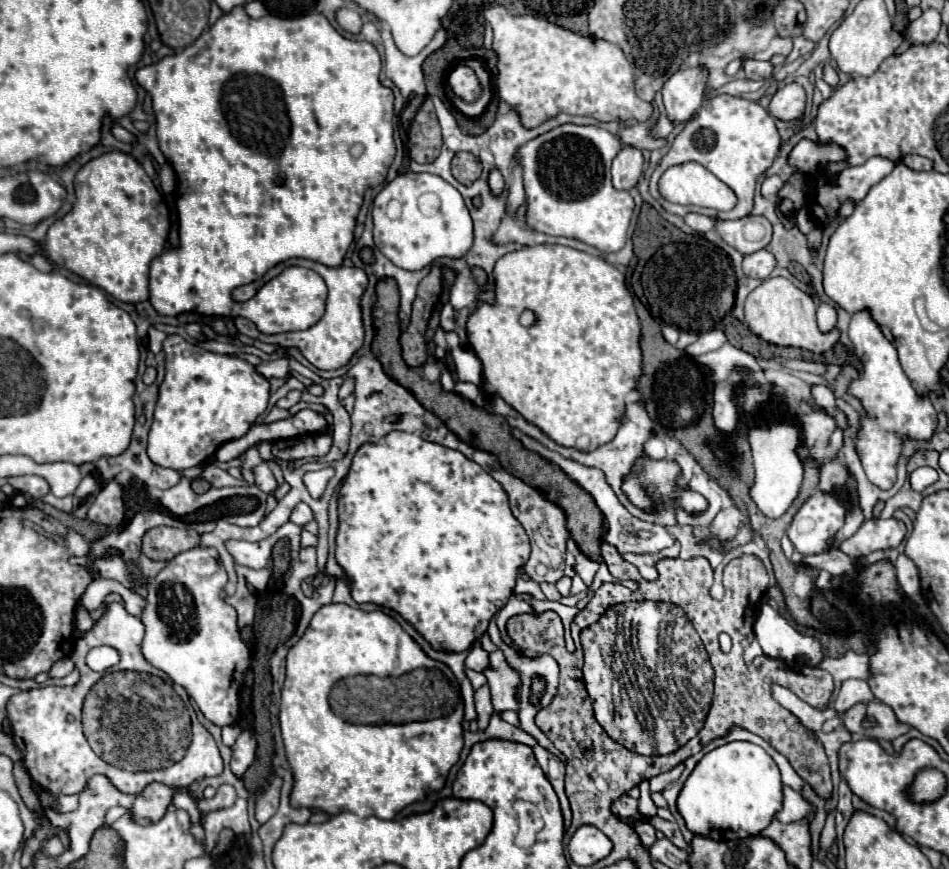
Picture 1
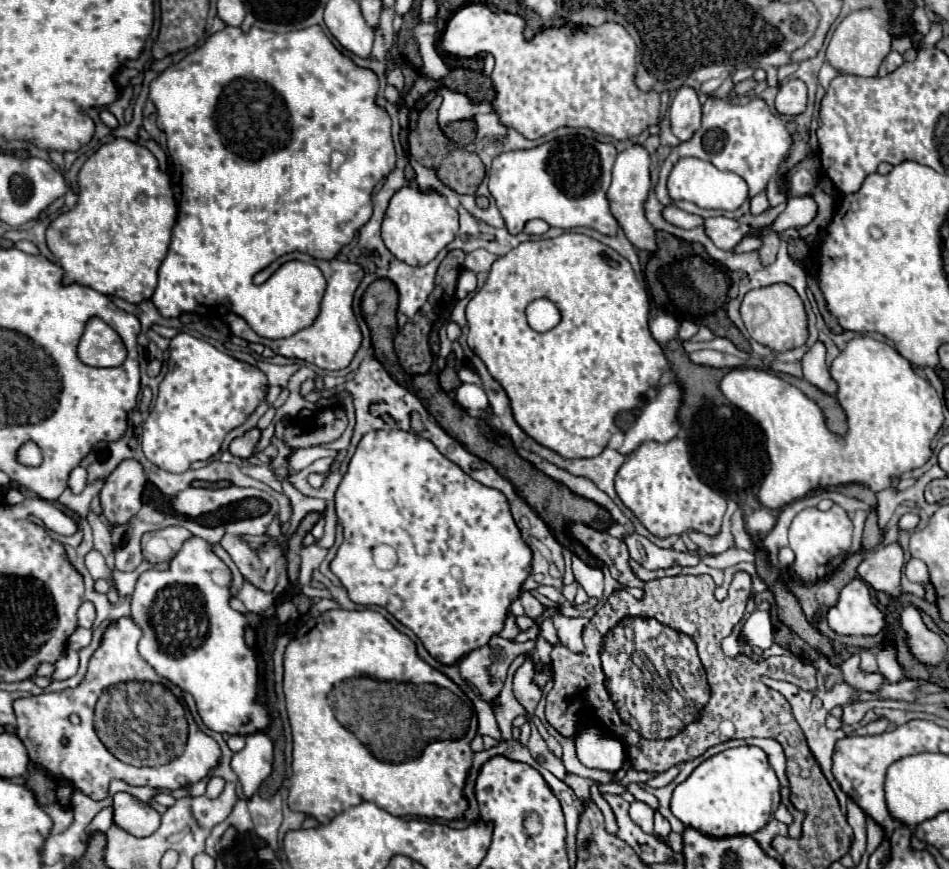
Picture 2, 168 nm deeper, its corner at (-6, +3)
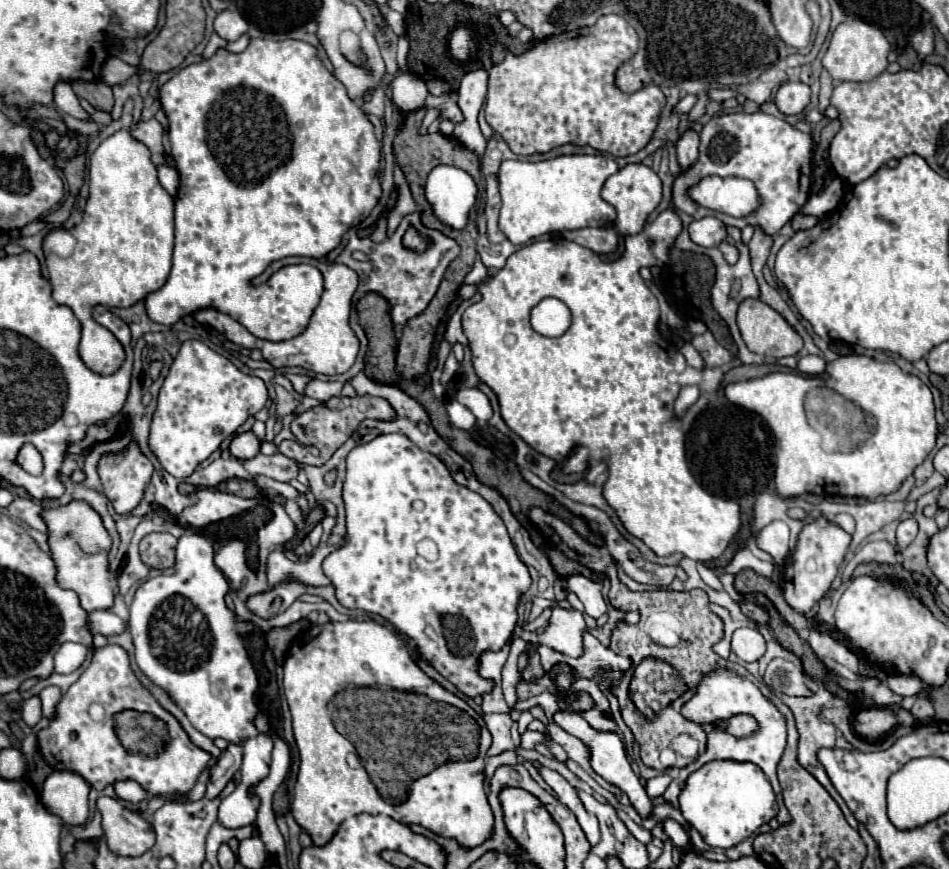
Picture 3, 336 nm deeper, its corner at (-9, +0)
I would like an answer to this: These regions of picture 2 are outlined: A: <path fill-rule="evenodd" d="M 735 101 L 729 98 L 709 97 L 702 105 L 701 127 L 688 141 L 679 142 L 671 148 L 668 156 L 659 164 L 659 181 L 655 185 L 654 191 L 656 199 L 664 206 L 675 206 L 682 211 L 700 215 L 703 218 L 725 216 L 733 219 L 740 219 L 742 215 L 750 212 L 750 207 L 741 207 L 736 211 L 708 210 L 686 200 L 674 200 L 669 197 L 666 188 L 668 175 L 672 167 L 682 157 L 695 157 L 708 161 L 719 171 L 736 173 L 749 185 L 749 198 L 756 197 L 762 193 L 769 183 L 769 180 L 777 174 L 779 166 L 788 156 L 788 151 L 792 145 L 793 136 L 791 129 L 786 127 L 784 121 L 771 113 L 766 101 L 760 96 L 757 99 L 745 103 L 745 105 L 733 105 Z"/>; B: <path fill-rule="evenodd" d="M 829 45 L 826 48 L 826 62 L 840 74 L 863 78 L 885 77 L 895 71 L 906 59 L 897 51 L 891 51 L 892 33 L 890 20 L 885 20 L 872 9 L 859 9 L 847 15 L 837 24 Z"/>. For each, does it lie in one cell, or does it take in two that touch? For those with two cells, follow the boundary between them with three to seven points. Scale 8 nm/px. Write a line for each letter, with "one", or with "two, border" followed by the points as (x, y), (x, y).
A: one
B: two, border (891, 51), (880, 62), (876, 72), (877, 75)

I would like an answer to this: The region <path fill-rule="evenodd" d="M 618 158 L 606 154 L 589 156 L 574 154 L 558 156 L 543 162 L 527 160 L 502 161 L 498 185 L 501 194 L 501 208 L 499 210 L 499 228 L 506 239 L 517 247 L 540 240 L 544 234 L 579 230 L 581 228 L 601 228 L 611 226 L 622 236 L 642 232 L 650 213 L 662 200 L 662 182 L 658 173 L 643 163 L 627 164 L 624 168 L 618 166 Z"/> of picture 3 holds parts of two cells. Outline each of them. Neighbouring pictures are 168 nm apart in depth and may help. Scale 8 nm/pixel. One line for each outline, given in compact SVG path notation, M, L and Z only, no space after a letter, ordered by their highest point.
M574 154L543 162L520 161L518 158L502 161L498 174L501 232L512 244L521 247L533 240L540 240L544 234L613 227L617 212L612 204L602 198L601 191L606 180L620 171L617 159L606 154Z
M643 163L627 164L620 168L618 173L610 176L604 184L601 195L606 202L612 204L617 212L613 229L622 236L633 235L642 232L650 213L662 200L662 182L658 173Z

